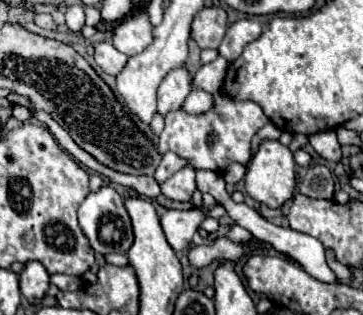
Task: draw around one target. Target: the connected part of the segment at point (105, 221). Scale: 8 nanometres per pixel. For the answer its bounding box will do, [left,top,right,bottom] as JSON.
[79,185,133,253]

